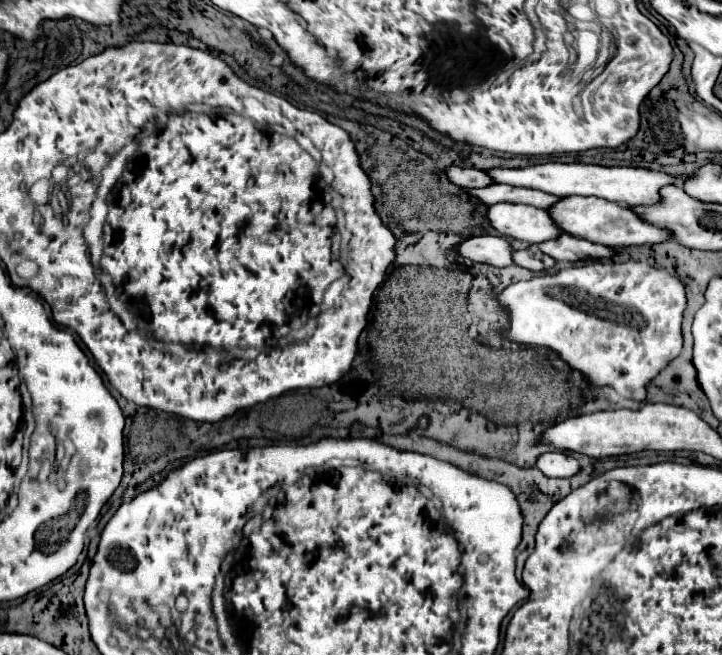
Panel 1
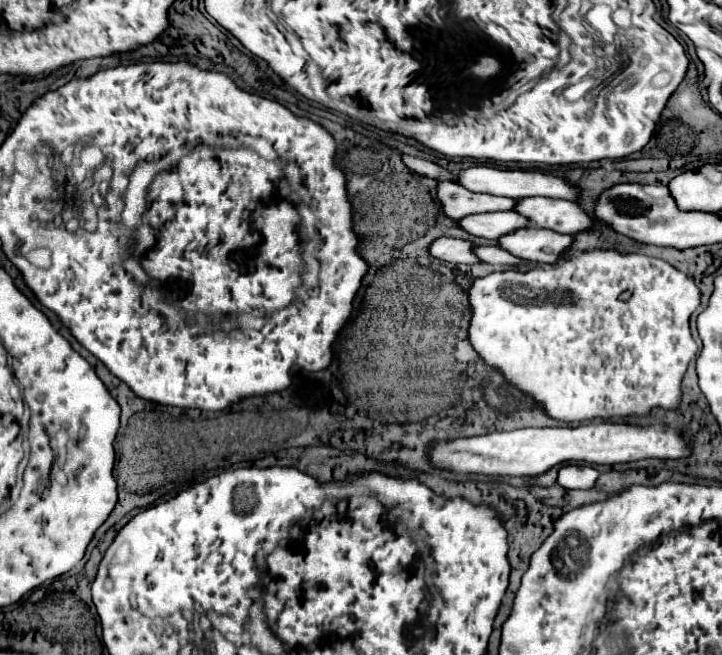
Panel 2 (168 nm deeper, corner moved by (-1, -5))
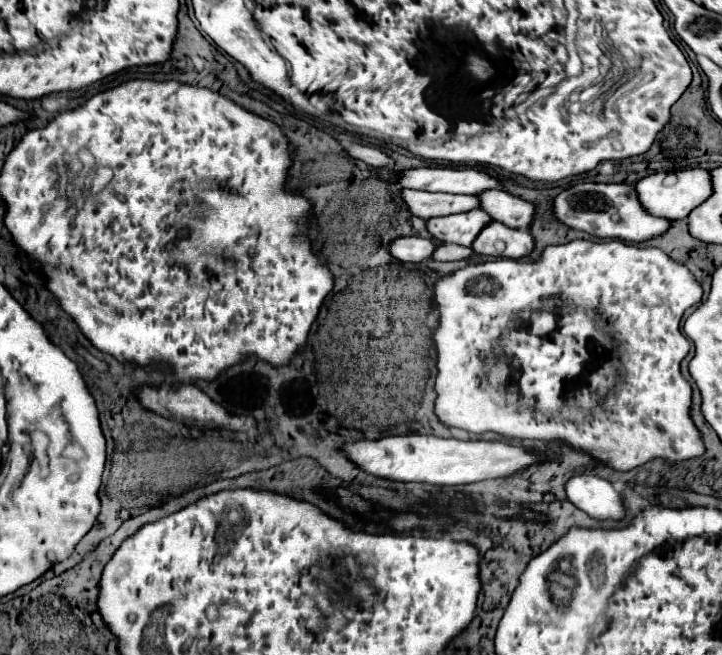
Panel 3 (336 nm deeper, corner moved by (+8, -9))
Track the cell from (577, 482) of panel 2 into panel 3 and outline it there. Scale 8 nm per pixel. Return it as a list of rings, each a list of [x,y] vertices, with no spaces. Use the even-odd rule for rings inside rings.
[[[575,475],[565,483],[567,499],[595,519],[623,519],[621,493],[595,475]]]

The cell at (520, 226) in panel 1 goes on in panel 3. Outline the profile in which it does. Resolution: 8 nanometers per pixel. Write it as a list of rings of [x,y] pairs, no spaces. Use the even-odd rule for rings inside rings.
[[[477,209],[477,211],[469,211],[469,213],[429,219],[427,229],[441,243],[457,243],[457,245],[463,245],[463,247],[471,247],[471,241],[491,221],[493,219],[487,217],[485,211]]]

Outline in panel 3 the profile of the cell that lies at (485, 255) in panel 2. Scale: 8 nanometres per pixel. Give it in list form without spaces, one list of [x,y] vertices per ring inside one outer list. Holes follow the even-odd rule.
[[[445,243],[445,245],[437,247],[437,251],[433,253],[433,259],[435,261],[461,261],[461,259],[469,259],[473,255],[475,255],[475,251],[469,249],[469,247]]]

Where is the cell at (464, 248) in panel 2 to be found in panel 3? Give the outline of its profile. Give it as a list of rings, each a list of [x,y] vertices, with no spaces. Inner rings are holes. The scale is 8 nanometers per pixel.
[[[401,237],[395,239],[389,247],[391,255],[403,263],[427,261],[431,259],[433,249],[437,249],[437,245],[431,239],[423,239],[423,237]]]

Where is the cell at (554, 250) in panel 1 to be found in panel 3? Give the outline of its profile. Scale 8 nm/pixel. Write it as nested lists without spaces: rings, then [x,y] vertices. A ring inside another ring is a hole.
[[[497,221],[489,223],[473,241],[473,251],[489,257],[523,259],[535,249],[535,239],[527,229],[511,229]]]

